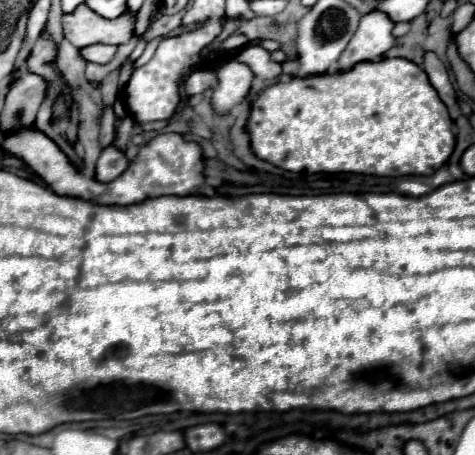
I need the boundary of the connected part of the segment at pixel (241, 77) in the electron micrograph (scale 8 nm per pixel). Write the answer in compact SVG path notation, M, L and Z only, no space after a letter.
M226 60L218 68L216 76L218 76L218 84L212 94L212 104L218 114L224 114L234 104L240 104L248 96L254 74L248 64L242 64L238 60Z

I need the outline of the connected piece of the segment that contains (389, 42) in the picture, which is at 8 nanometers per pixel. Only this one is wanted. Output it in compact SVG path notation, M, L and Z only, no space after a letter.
M370 12L360 18L360 26L352 36L348 48L338 60L338 70L348 70L356 62L378 60L394 46L394 20L384 12Z

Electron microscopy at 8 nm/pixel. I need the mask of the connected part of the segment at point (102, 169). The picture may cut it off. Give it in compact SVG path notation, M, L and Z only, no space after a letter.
M112 142L110 146L106 146L96 162L96 180L100 182L110 182L116 176L120 176L126 168L128 168L130 160L126 158L126 154Z

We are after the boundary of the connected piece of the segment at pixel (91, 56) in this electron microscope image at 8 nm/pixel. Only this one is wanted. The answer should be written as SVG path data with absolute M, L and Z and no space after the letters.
M92 44L88 48L80 50L80 56L84 56L84 60L88 62L110 62L116 54L116 46L108 46L108 44Z

